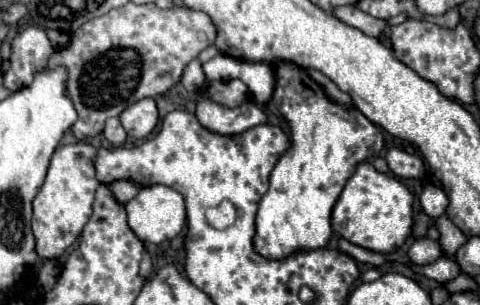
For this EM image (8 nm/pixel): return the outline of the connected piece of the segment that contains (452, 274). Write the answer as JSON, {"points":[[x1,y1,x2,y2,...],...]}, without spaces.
{"points":[[448,258,436,260,436,262,432,262,428,266,422,266,422,268,420,266,412,266,412,270,414,272,420,272,420,274,424,274,424,276,428,276,428,278,440,282,440,284,450,282,450,280,456,278,456,274,460,274,458,264,452,262,452,260,448,260]]}

